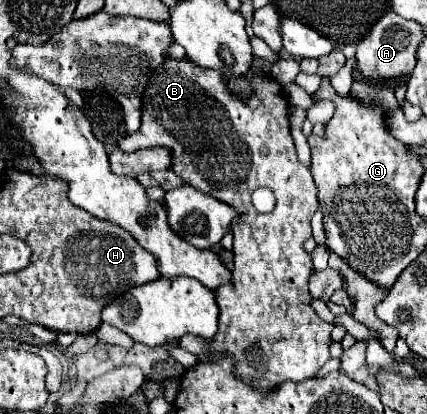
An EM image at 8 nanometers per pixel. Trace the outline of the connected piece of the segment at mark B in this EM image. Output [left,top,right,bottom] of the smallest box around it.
[120,55,332,393]

